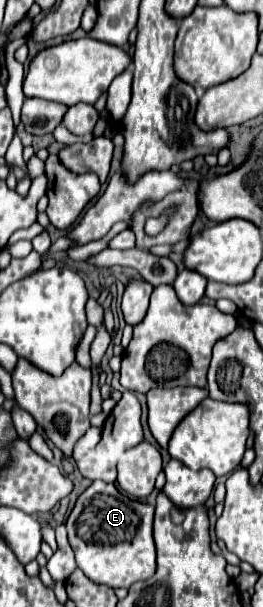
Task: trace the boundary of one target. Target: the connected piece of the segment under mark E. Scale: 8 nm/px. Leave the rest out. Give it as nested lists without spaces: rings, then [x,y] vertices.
[[[93,481],[77,499],[73,511],[67,517],[67,537],[69,545],[75,553],[77,567],[95,583],[109,587],[129,587],[135,581],[143,581],[151,577],[155,571],[155,541],[153,541],[153,507],[141,501],[133,501],[127,495],[119,493],[119,489],[111,483]]]

